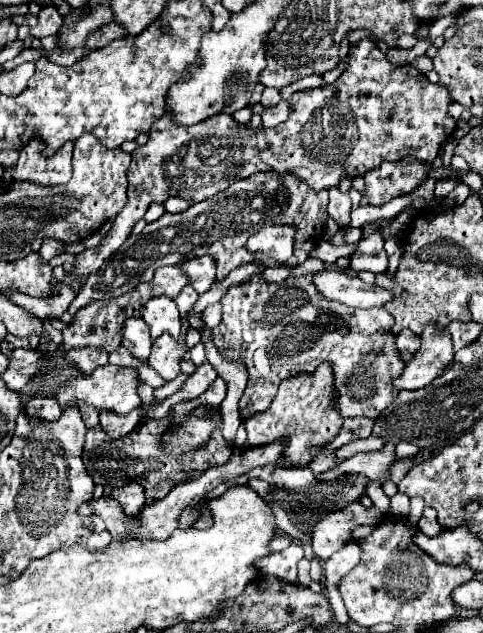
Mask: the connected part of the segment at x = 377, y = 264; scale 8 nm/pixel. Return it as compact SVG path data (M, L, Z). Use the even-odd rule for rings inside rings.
M379 233L357 243L355 253L349 257L349 267L355 271L383 273L387 269L387 253L383 249L383 237Z

